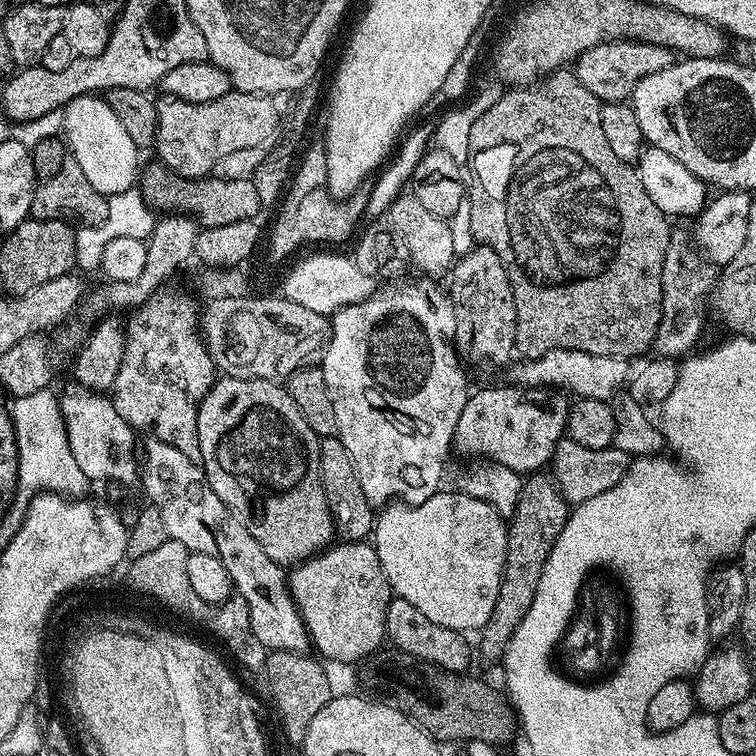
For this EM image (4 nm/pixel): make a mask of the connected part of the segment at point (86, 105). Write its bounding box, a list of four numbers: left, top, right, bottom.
[62,94,140,197]

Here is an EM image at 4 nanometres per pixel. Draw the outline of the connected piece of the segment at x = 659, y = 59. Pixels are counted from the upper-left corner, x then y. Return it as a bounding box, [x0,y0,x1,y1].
[574,40,674,102]

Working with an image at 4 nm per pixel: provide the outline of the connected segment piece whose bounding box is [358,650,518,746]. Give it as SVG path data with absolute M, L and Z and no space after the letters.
M399 650L373 652L359 665L360 684L365 693L379 698L394 710L406 714L418 727L424 729L433 740L485 740L488 744L503 746L512 740L512 730L518 721L515 709L507 695L495 692L488 684L468 676L464 672L447 672Z

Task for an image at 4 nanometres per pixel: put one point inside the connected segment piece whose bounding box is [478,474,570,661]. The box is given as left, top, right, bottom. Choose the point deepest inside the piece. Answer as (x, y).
(542, 510)

